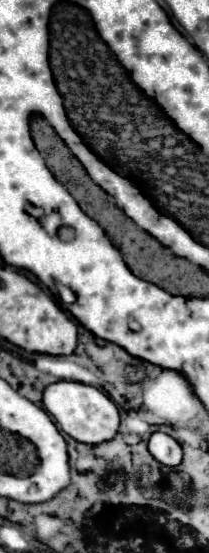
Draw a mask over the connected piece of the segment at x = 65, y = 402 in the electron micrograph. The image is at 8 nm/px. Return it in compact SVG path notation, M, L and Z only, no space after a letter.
M59 381L43 391L45 411L59 423L59 427L81 443L101 443L112 439L118 432L120 415L116 404L103 391L71 381Z

